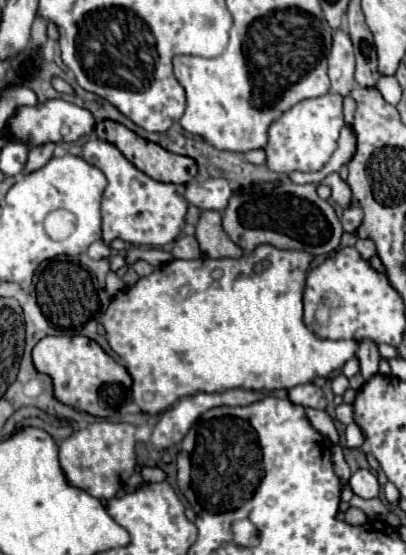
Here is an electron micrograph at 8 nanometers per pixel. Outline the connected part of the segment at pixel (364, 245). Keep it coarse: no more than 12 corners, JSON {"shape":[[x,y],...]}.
{"shape":[[359,239],[355,249],[367,261],[375,255],[371,239]]}

